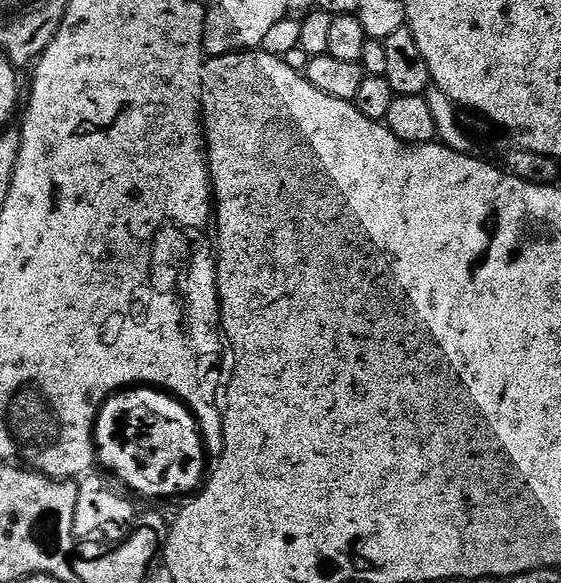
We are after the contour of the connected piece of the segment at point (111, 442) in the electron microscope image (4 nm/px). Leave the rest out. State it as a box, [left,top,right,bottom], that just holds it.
[95,386,206,498]

